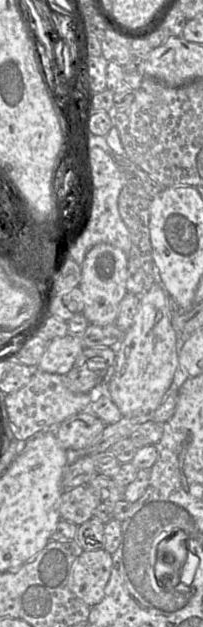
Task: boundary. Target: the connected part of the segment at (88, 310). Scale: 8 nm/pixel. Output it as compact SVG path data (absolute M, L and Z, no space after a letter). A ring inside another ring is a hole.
M98 243L87 252L81 265L78 288L82 293L82 314L89 324L106 326L115 323L119 304L127 293L127 265L128 255L107 243Z

